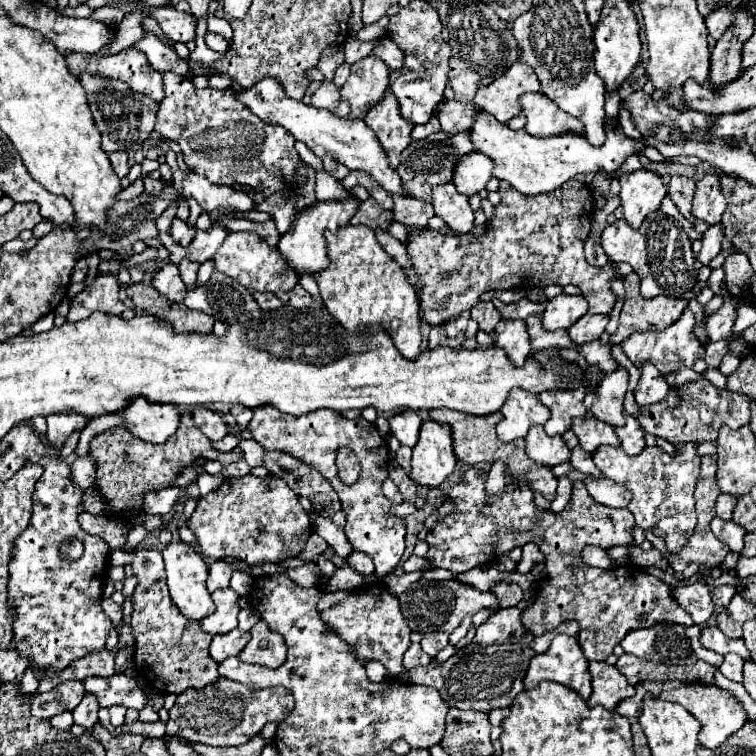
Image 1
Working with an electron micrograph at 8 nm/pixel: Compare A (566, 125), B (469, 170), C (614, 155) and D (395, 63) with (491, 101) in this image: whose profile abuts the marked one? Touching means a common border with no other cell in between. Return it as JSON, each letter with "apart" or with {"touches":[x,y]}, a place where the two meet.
{"A":{"touches":[522,96]},"B":"apart","C":{"touches":[493,116]},"D":"apart"}

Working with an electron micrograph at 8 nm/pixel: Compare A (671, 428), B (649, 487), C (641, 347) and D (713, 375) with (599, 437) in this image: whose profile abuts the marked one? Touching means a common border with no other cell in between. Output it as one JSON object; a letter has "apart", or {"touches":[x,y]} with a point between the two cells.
{"A":"apart","B":{"touches":[607,445]},"C":"apart","D":"apart"}

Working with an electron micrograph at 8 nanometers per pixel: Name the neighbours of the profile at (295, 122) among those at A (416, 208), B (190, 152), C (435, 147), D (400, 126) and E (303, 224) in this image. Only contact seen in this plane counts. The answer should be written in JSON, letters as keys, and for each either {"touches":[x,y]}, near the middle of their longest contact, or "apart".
{"A":{"touches":[400,194]},"B":{"touches":[263,120]},"C":{"touches":[400,177]},"D":{"touches":[379,143]},"E":"apart"}

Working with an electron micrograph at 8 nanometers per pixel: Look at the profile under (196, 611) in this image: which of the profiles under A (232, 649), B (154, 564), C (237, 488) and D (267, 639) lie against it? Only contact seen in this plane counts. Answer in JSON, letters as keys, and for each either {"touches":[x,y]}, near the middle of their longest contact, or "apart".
{"A":"apart","B":{"touches":[169,592]},"C":{"touches":[200,553]},"D":"apart"}

